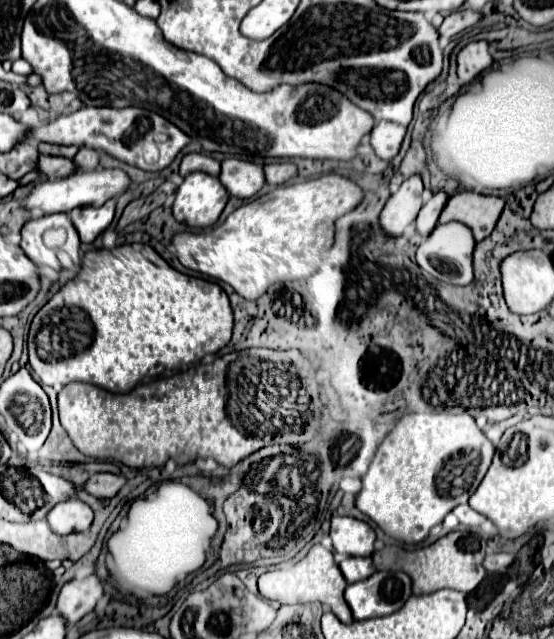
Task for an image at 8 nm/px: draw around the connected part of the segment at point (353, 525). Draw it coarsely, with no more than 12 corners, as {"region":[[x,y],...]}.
{"region":[[332,516],[334,550],[370,556],[374,530],[356,518]]}

